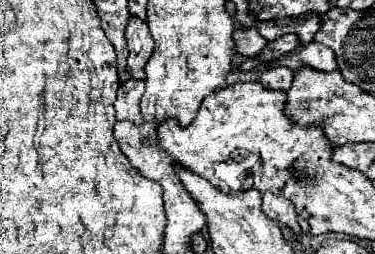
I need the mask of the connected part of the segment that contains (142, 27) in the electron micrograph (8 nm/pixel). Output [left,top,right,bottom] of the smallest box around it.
[125,16,153,78]

